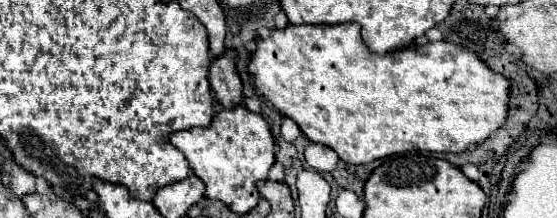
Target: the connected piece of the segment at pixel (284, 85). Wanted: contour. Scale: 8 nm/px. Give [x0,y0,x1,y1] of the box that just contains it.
[249,24,509,164]

